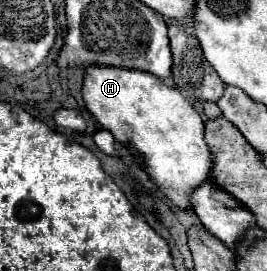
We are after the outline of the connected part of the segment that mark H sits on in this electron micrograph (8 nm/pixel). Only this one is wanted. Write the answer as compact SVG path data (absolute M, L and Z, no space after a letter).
M99 66L85 72L83 96L87 110L123 148L129 148L131 158L137 154L143 156L139 168L147 172L161 194L179 210L191 210L189 192L201 186L201 180L209 178L213 154L205 144L203 118L183 94L147 72Z

